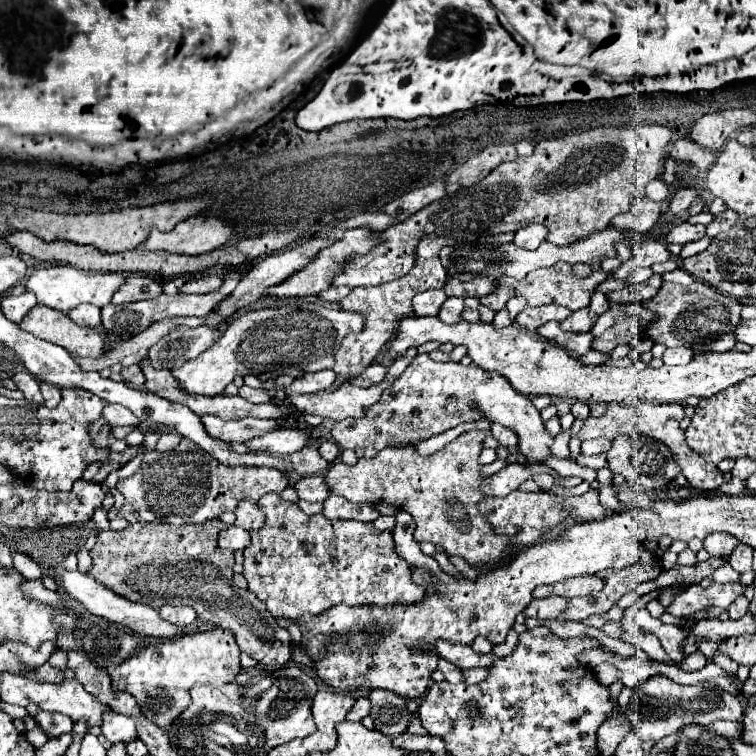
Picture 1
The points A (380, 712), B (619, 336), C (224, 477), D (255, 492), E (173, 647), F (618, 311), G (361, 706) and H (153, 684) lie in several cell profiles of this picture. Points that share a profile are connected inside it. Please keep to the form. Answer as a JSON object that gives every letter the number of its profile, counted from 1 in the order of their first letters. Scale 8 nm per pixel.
{"A":1,"B":2,"C":3,"D":3,"E":4,"F":2,"G":5,"H":4}

